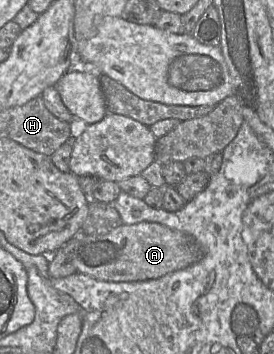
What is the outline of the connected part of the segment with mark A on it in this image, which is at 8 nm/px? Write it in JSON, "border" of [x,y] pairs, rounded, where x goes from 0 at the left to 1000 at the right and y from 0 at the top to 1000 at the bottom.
{"border":[[[558,627],[445,633],[380,664],[288,658],[230,695],[277,768],[401,797],[573,788],[712,746],[745,720],[693,664]]]}

